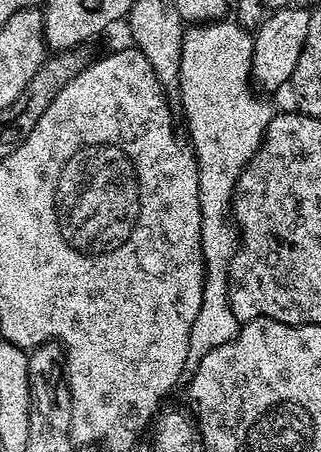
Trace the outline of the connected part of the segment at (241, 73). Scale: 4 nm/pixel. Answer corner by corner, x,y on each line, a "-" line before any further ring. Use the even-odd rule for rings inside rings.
221,20
207,22
205,24
194,24
185,31
183,36
183,48
180,52
180,76
178,77
178,85
176,93
182,97
182,110
186,113
186,126
190,129
190,138
194,141
194,150
192,146
192,157
198,162
198,183
200,184
200,216
202,223
200,224
200,232
202,233
202,255
206,264
206,279
204,280
204,292
200,300
200,312
196,312
196,320
192,320
192,332
188,336
188,356
186,357
185,373
187,375
194,374
196,368
200,364
200,360
204,360
204,356
208,356
208,352
212,352
212,348
216,348
220,344
228,344
233,340
240,329
240,324
236,320
236,316
232,316
232,308
228,300
228,284
226,283
228,271
230,269
230,261
234,255
235,250
238,249
239,237
238,228
232,221
232,203
234,201
234,189
238,183
240,172
252,160
252,156
257,152
258,146
262,143
262,137
266,134
266,129
272,117
272,109
266,102
261,102
256,95
250,91
252,87
252,75
250,72
250,61
252,60
252,48
254,47
254,40
251,31
247,27
239,24
237,21

